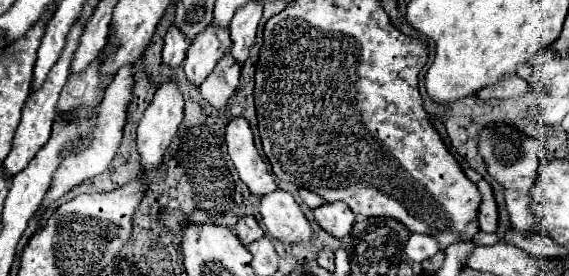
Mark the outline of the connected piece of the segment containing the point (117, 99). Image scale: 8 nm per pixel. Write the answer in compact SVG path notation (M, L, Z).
M124 67L124 71L120 71L120 75L116 75L116 79L108 85L108 91L104 93L104 103L100 103L100 119L96 125L94 141L84 151L80 151L80 155L72 155L72 159L68 159L68 163L64 163L64 167L60 167L60 171L56 173L56 183L52 183L52 191L48 191L48 199L44 199L40 211L44 211L52 201L56 201L64 193L68 193L78 183L82 183L94 175L100 175L110 165L110 161L122 141L122 127L126 123L126 107L132 97L130 95L132 85L134 85L132 67Z

